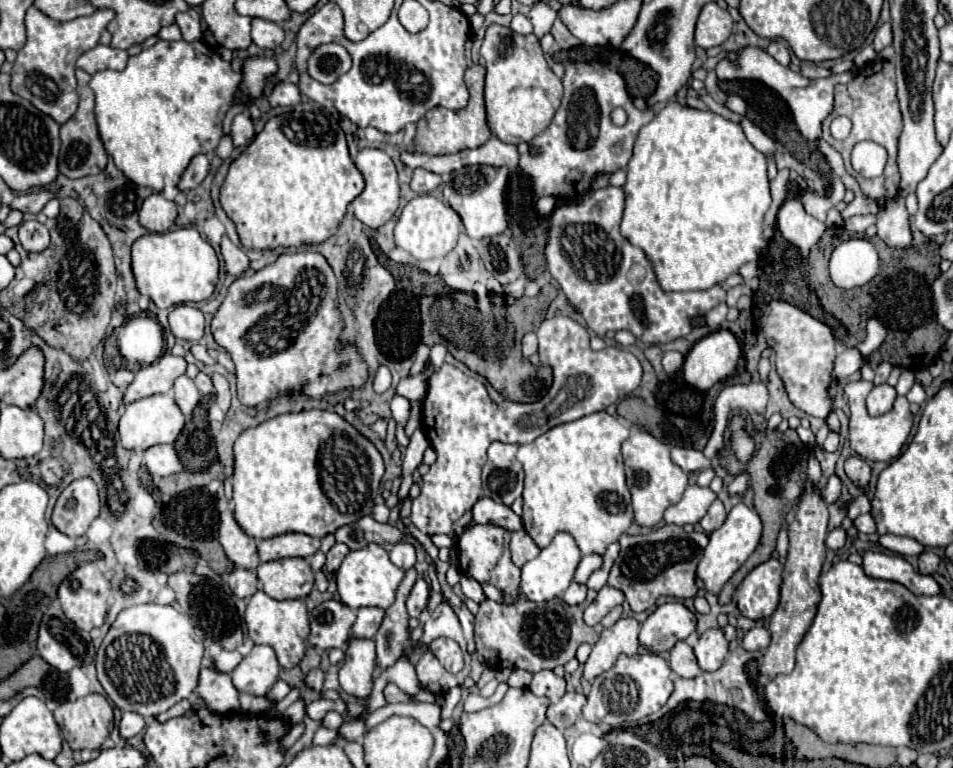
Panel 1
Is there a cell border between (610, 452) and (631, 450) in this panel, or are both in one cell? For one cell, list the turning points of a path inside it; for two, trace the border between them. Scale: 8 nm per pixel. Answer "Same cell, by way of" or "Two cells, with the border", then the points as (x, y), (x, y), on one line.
Two cells, with the border (632, 428), (631, 436), (621, 445), (621, 453), (623, 456), (625, 466), (626, 482), (631, 494), (631, 507), (633, 508), (634, 524)

